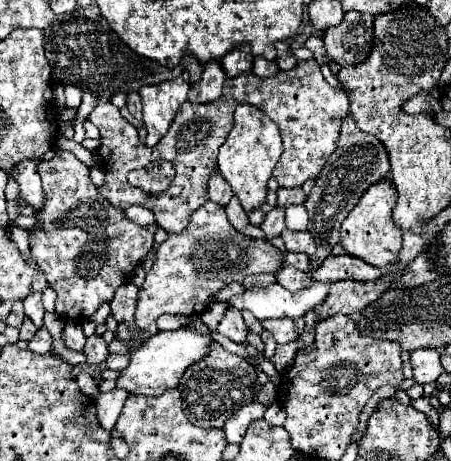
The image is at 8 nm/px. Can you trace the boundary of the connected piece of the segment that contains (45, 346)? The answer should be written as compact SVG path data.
M41 327L37 335L29 341L29 349L35 353L49 353L53 349L53 335L45 327Z

